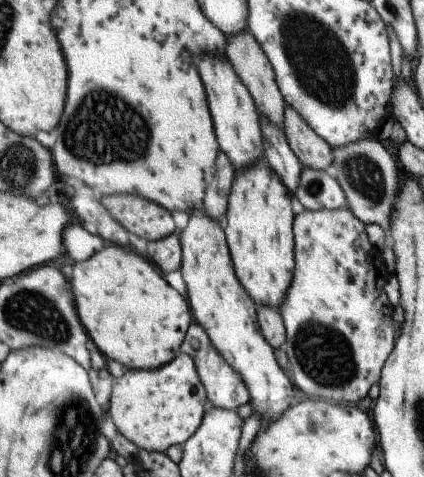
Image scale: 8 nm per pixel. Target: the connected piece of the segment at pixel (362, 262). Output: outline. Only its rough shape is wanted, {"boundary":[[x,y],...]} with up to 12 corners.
{"boundary":[[298,208],[284,350],[307,396],[357,402],[397,326],[350,209]]}

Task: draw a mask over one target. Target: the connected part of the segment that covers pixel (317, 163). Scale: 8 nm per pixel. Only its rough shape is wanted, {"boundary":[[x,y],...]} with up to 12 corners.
{"boundary":[[286,103],[284,131],[305,167],[325,170],[332,150]]}

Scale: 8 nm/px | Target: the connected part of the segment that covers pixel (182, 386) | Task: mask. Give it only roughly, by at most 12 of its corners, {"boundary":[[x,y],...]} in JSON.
{"boundary":[[194,357],[113,378],[110,415],[138,449],[166,453],[209,405]]}

